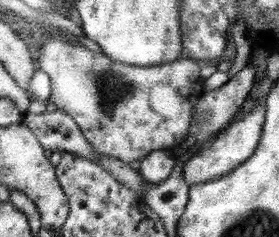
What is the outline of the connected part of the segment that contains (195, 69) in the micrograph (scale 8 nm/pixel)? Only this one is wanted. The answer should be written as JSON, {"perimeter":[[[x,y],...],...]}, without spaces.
{"perimeter":[[[51,39],[41,46],[38,61],[38,69],[47,73],[51,80],[51,103],[77,122],[93,149],[127,164],[141,161],[149,152],[171,150],[179,145],[188,135],[193,109],[205,90],[199,65],[189,57],[179,57],[158,66],[135,67],[115,63],[105,54],[72,41]]]}

